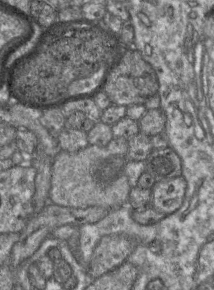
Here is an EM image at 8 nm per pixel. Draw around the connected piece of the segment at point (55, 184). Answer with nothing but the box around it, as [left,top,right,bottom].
[50,144,132,210]

